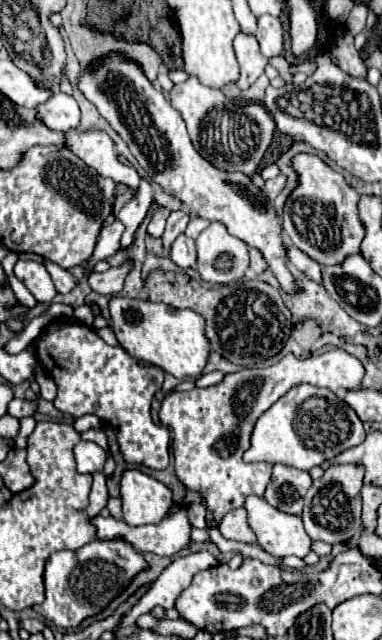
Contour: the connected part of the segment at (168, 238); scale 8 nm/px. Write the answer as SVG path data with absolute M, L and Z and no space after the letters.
M173 210L173 212L169 214L169 218L167 218L167 228L165 228L163 236L161 236L165 254L169 254L175 238L185 232L185 226L189 224L191 218L195 218L195 214L189 214L189 212L185 212L185 210Z

